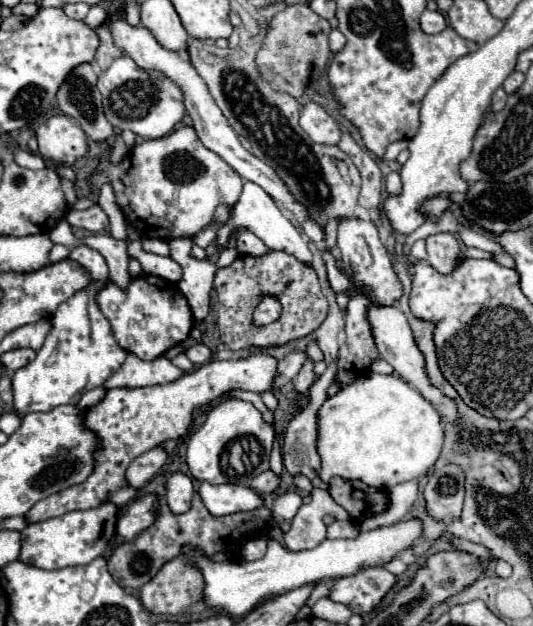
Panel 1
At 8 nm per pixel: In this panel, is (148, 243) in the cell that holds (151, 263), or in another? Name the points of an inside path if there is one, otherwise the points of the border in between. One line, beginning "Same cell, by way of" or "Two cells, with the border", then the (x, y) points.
Two cells, with the border (140, 240), (143, 251), (149, 253), (156, 253), (157, 255), (162, 256), (170, 256)

